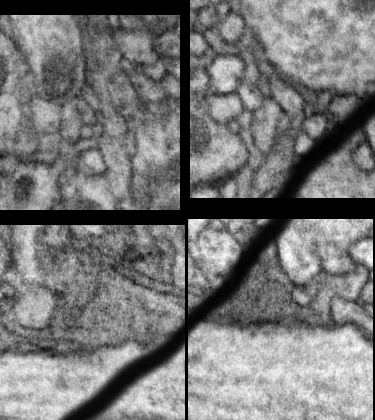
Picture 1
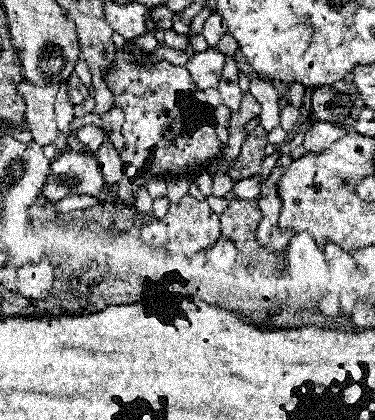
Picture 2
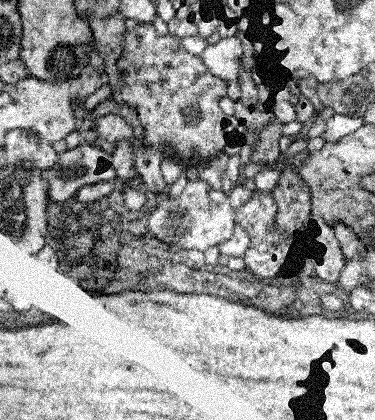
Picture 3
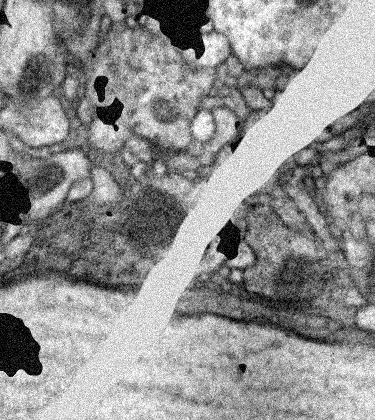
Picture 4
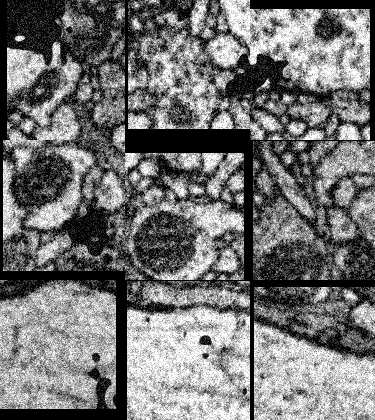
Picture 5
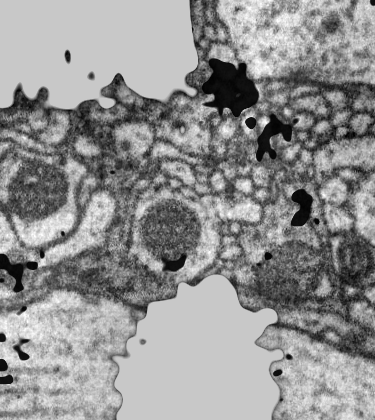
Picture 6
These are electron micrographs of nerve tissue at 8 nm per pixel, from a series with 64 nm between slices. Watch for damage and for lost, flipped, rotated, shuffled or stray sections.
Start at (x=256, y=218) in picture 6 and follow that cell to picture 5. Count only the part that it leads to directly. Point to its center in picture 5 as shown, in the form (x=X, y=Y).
(x=174, y=243)

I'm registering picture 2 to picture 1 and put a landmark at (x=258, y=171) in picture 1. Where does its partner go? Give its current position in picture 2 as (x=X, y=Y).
(x=230, y=161)

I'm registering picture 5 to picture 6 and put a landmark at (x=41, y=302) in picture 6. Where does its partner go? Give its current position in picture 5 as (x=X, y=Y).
(x=32, y=290)

